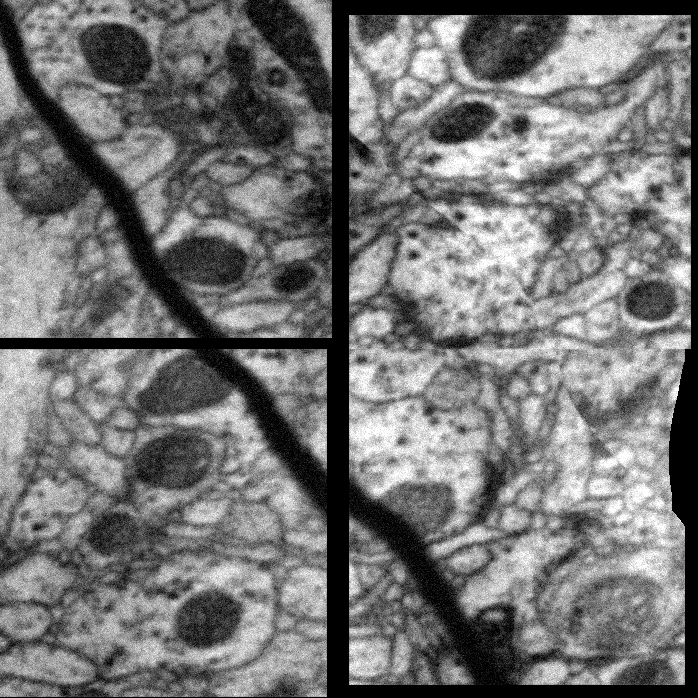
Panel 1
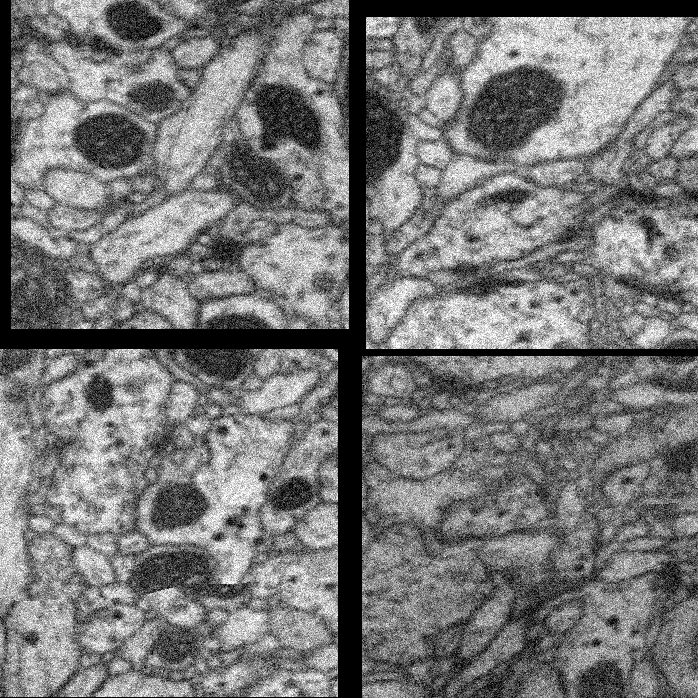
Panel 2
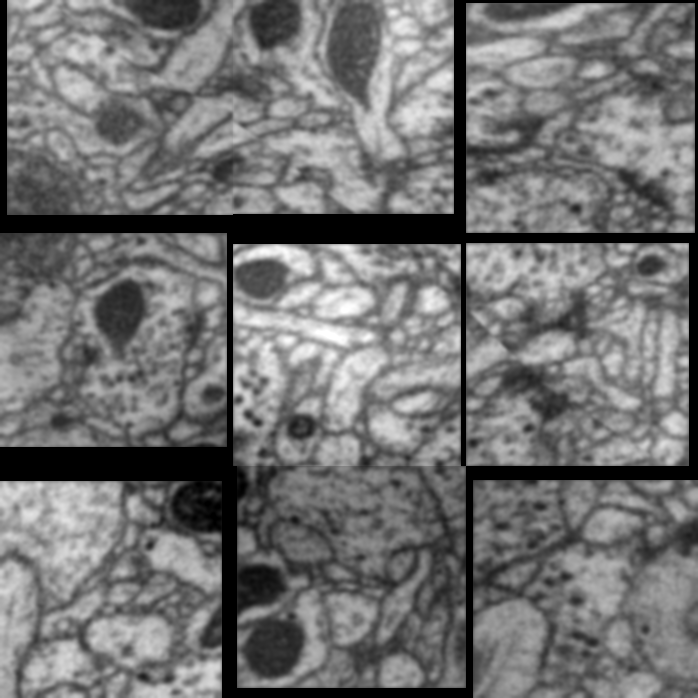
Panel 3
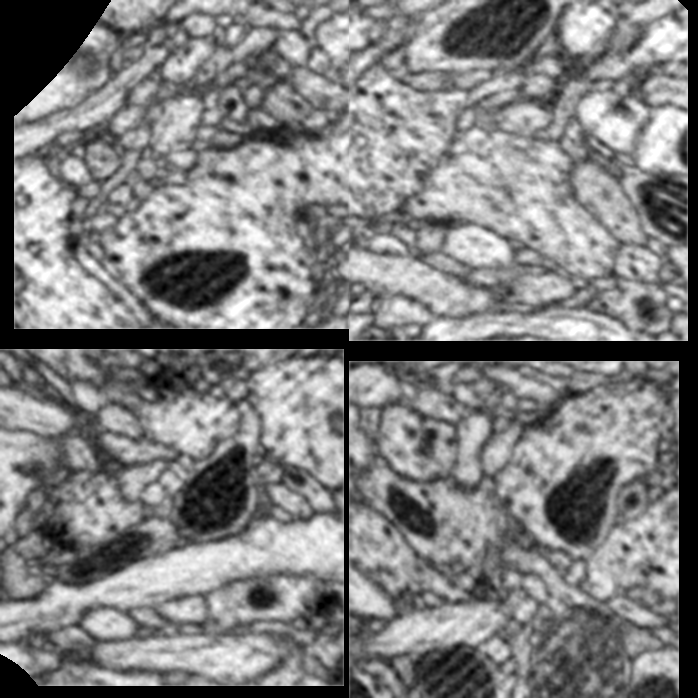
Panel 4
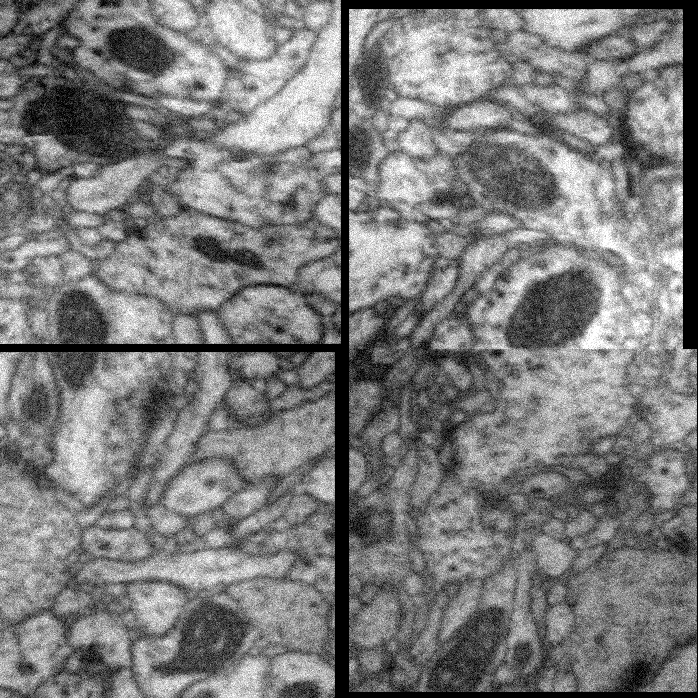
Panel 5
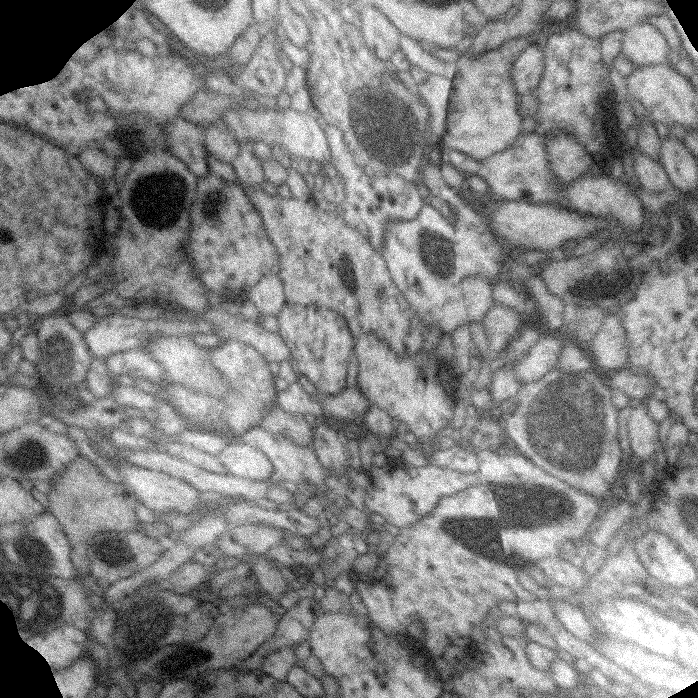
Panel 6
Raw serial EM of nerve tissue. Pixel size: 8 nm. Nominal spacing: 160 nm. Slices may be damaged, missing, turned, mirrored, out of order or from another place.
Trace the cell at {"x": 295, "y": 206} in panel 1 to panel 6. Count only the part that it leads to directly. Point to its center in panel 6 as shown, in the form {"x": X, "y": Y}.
{"x": 424, "y": 396}

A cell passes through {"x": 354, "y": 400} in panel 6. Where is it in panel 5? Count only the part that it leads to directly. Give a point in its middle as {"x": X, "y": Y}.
{"x": 327, "y": 357}

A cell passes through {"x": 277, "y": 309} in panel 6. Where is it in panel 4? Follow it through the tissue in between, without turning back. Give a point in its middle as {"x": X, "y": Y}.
{"x": 496, "y": 451}

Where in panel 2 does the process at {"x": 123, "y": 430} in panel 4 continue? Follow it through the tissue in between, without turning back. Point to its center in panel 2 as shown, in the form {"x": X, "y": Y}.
{"x": 561, "y": 172}

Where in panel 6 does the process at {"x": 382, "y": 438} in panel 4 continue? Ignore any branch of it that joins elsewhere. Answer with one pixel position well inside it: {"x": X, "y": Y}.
{"x": 322, "y": 347}

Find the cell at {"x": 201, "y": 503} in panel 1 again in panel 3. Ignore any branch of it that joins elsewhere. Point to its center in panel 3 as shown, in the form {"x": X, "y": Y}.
{"x": 165, "y": 549}

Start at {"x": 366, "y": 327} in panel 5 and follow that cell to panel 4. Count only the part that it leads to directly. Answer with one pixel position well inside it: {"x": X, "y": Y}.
{"x": 365, "y": 385}

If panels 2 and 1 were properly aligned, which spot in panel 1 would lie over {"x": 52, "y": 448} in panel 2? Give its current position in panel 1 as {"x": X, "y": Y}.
{"x": 85, "y": 301}

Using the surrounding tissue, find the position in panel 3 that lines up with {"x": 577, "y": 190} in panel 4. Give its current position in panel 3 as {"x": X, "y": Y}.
{"x": 335, "y": 540}

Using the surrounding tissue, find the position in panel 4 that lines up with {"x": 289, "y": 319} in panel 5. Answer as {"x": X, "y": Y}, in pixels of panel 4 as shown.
{"x": 403, "y": 420}

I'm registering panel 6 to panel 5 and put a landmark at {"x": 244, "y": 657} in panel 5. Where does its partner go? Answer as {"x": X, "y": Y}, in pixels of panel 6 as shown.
{"x": 30, "y": 490}

